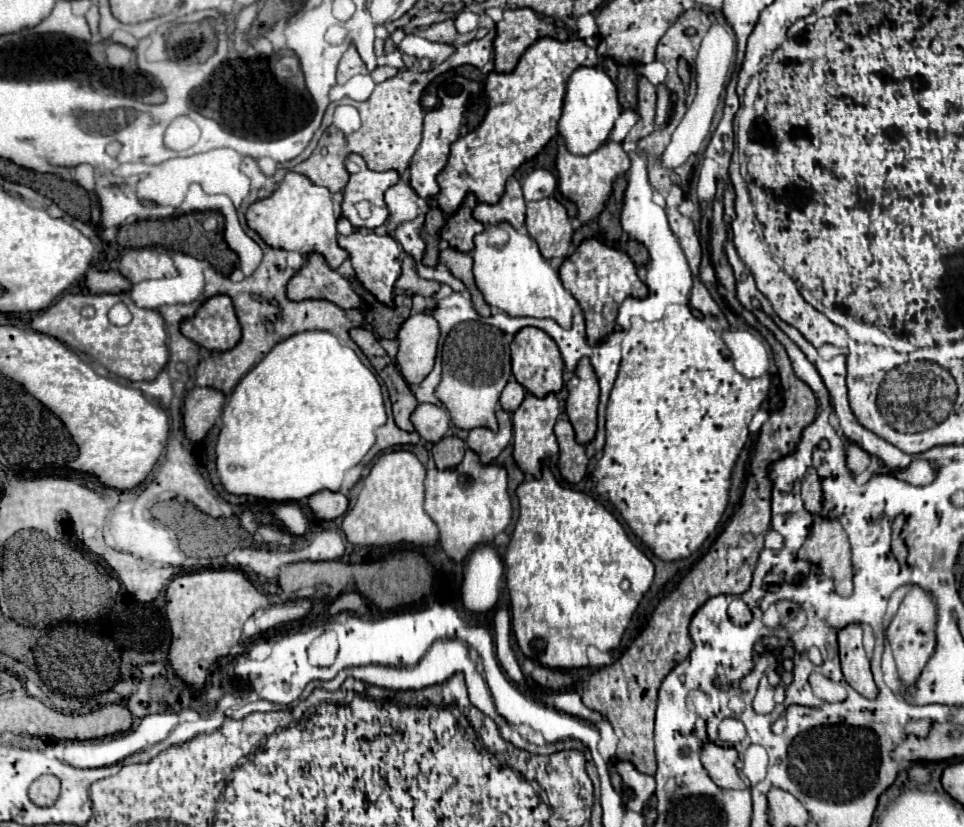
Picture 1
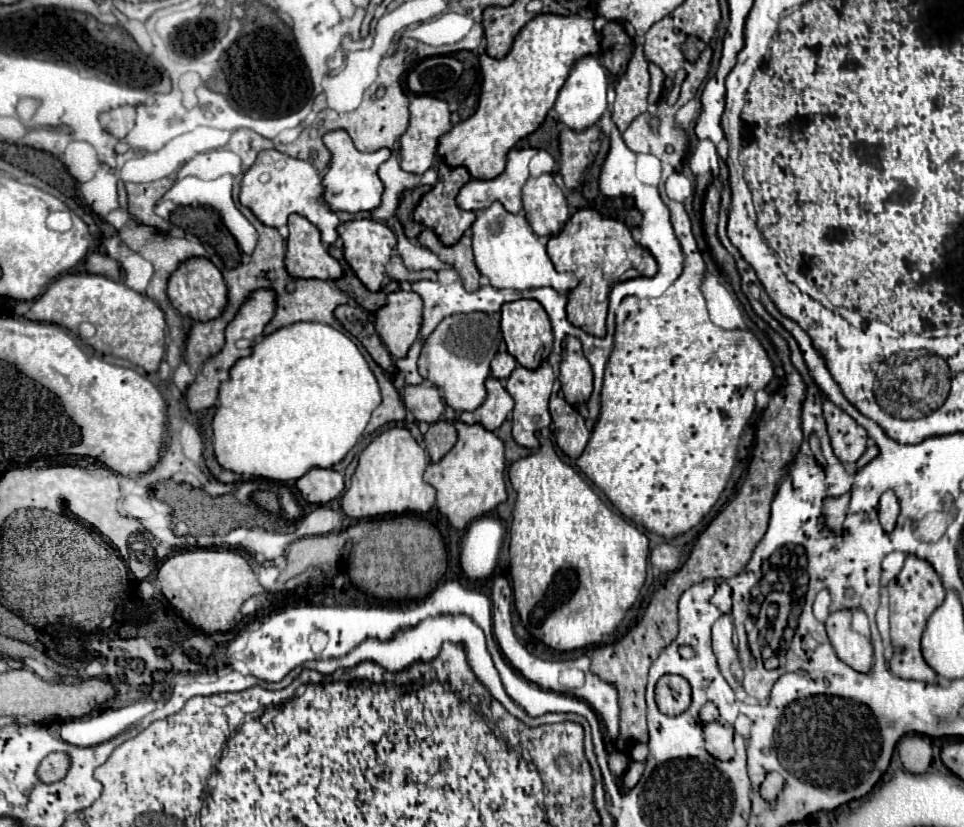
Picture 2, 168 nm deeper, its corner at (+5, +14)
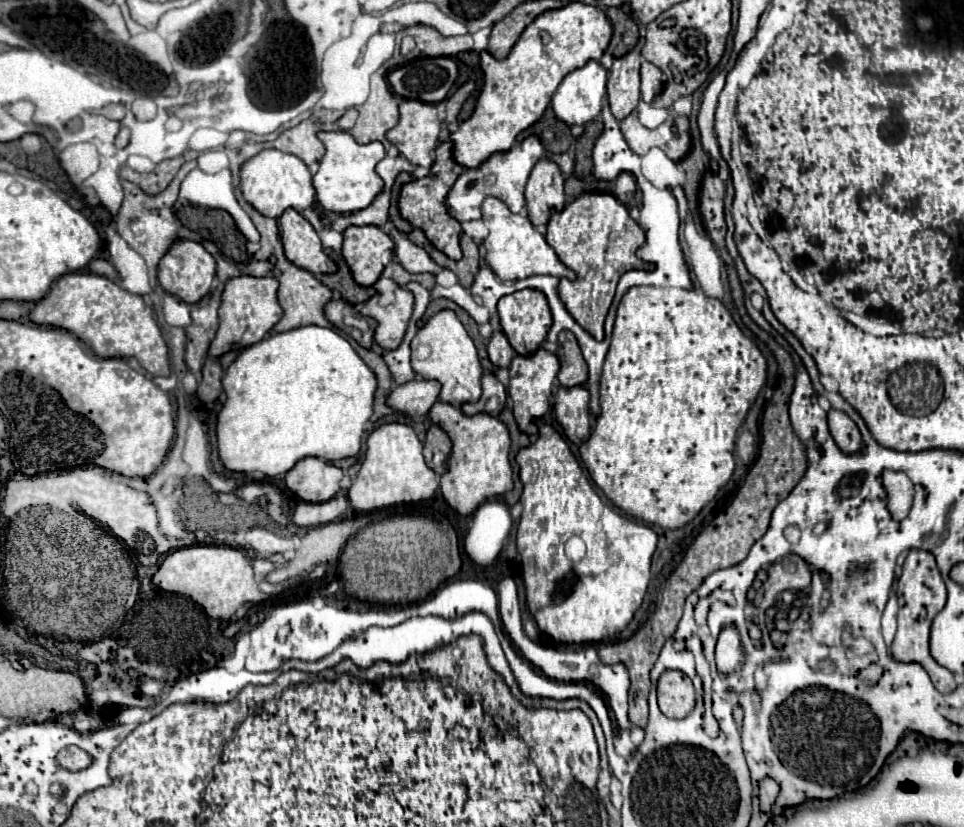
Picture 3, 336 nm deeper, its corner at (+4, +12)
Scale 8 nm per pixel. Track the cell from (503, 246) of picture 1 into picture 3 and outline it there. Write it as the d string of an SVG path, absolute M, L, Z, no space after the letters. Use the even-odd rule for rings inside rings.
M486 198L482 204L482 222L488 228L488 236L482 242L482 246L486 250L484 258L500 280L504 280L504 282L506 280L524 280L528 276L538 276L538 274L568 278L572 282L576 280L576 274L560 262L556 252L546 244L544 236L540 232L536 232L536 228L530 224L528 216L512 214L508 210L508 206L498 198Z

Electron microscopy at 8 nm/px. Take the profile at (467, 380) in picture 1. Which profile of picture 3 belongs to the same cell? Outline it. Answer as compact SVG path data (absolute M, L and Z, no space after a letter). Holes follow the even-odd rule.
M442 310L434 314L424 328L418 330L412 340L412 368L424 380L438 380L442 384L440 400L452 406L462 406L466 402L476 402L482 394L482 364L472 338L468 336L462 322L452 310Z

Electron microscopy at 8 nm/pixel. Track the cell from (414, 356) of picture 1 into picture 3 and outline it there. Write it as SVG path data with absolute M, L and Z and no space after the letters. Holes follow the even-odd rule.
M398 286L394 290L392 304L380 306L378 296L374 296L364 304L360 314L374 318L378 322L376 332L374 332L376 344L382 350L396 350L402 344L402 338L406 334L408 322L412 318L412 308L414 308L414 294Z

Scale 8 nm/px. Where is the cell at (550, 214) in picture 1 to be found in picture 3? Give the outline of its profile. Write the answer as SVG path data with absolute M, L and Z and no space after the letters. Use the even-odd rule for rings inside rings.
M540 160L526 184L526 208L528 218L534 226L544 226L552 210L562 210L566 206L564 196L564 176L552 160Z

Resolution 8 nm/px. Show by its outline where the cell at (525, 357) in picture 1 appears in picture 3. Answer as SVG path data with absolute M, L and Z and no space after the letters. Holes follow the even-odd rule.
M520 290L520 292L514 292L512 296L500 298L498 314L500 314L500 322L502 322L502 332L506 334L510 346L520 356L534 354L540 348L540 344L546 340L548 330L552 326L552 314L550 314L546 296L538 290Z

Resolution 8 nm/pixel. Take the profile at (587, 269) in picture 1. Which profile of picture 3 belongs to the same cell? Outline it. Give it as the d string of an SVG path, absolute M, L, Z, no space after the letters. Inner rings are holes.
M582 194L574 202L570 202L564 210L552 212L550 222L548 222L546 242L554 248L558 258L570 270L574 270L576 276L578 276L576 282L560 280L560 284L558 284L560 300L564 302L566 310L570 312L570 316L586 332L590 332L596 340L602 340L604 338L604 318L606 318L606 312L608 312L608 308L612 304L612 298L614 298L616 284L618 284L620 276L626 274L628 270L648 270L648 266L644 266L644 262L636 256L636 250L640 246L644 246L644 242L646 242L646 236L644 236L642 228L630 218L626 206L620 204L614 196L610 196L610 194Z

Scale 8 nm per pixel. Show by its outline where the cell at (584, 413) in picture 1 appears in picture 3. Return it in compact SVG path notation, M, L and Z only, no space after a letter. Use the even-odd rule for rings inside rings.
M562 332L558 336L558 360L560 360L560 372L558 380L566 388L582 386L588 380L588 366L584 364L580 346L572 332Z

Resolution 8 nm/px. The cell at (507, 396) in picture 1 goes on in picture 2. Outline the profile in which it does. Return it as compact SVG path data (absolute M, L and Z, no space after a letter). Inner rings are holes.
M497 352L495 358L491 360L491 376L505 380L513 370L515 370L517 362L509 352Z

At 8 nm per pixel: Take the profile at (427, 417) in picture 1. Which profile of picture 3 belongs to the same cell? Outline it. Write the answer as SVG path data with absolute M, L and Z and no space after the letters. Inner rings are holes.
M412 380L408 384L400 384L394 388L386 400L394 410L404 412L410 418L428 416L430 408L438 402L440 382L436 380Z

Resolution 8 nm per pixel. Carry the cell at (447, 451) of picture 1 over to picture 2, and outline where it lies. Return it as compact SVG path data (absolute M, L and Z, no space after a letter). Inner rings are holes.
M439 420L433 422L425 434L425 448L431 462L439 462L457 442L457 430L451 422Z

